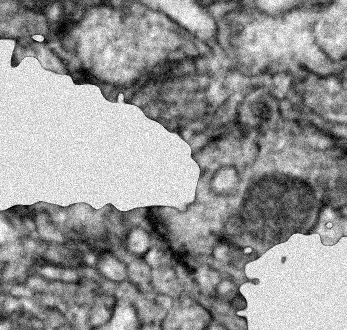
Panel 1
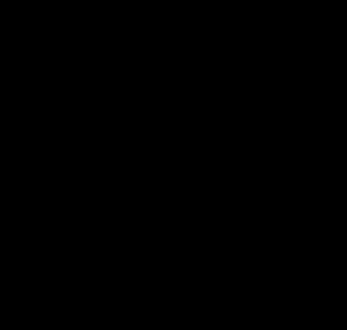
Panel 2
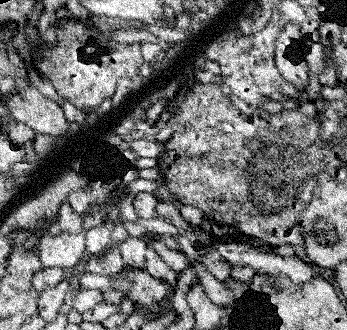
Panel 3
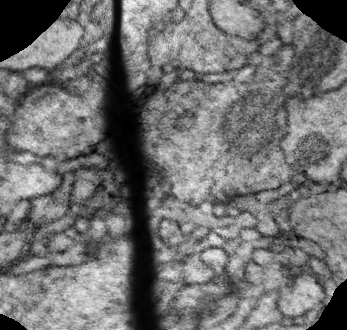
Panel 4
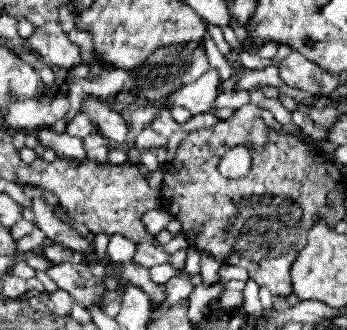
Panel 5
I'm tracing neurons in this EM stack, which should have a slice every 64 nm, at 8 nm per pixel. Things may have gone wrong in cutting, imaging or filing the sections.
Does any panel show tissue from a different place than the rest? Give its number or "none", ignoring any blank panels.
none

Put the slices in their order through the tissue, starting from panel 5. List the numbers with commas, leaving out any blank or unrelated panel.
5, 1, 3, 4

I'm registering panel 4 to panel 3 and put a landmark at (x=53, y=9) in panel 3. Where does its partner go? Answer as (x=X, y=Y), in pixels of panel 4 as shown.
(x=12, y=90)

